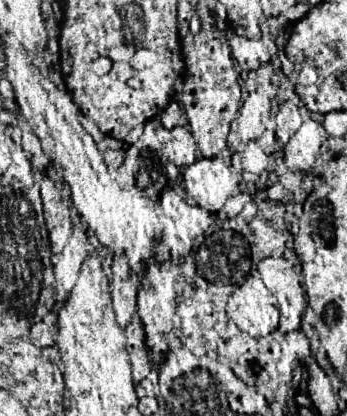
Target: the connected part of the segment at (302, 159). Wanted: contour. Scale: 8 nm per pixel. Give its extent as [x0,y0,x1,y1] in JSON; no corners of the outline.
[285,120,325,176]

